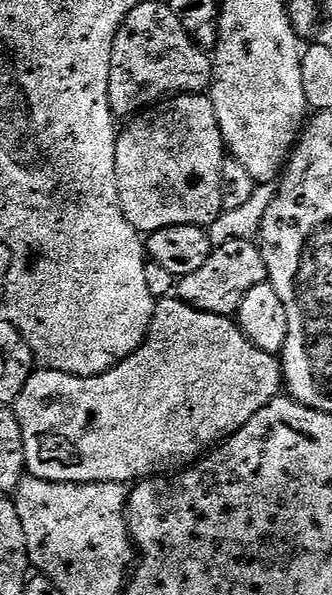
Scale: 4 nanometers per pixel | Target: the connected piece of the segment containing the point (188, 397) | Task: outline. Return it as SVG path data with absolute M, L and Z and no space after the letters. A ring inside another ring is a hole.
M177 299L163 300L160 305L160 320L157 322L153 336L138 352L133 353L131 357L126 358L107 373L101 373L95 377L77 377L71 373L61 373L45 367L31 372L16 402L18 420L21 421L22 430L26 436L26 467L29 476L39 477L42 481L63 481L69 485L87 485L88 483L126 485L173 474L175 471L187 468L191 463L221 445L233 433L240 431L244 423L252 419L252 415L256 415L267 403L279 396L283 385L284 378L279 358L275 354L257 349L230 317L221 317L215 313L201 313L200 310L193 309L186 302Z

